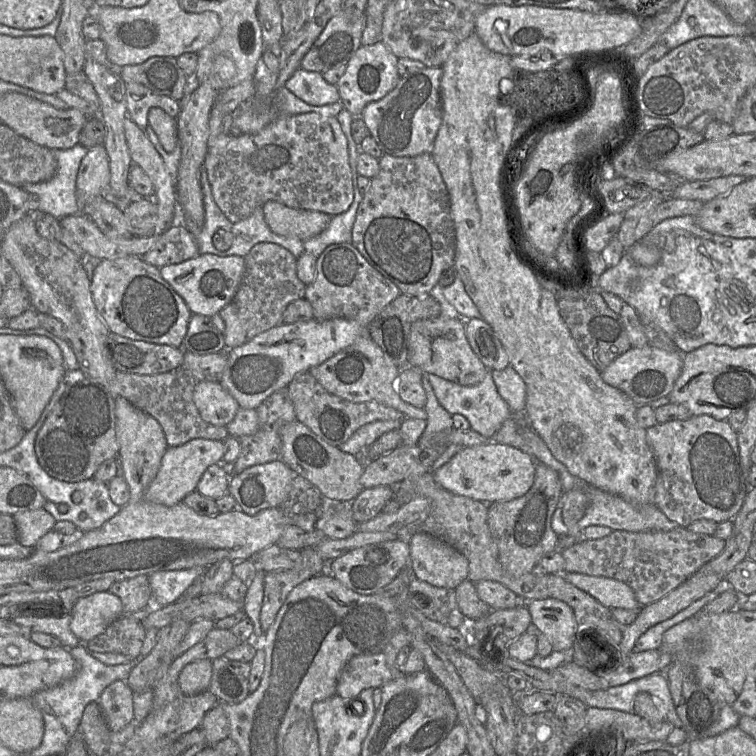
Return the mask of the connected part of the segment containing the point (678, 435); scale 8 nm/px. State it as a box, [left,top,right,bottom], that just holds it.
[646,415,750,527]

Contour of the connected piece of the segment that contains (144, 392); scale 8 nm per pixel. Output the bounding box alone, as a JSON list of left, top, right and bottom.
[116,370,230,447]

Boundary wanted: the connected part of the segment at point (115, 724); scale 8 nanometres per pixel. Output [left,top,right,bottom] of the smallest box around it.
[98,680,134,732]

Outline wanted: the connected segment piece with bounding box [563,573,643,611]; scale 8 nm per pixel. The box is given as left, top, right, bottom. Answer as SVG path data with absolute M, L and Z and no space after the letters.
M563 573L563 576L569 583L590 594L610 609L623 608L640 611L640 607L643 607L636 600L632 588L622 581L580 573Z

